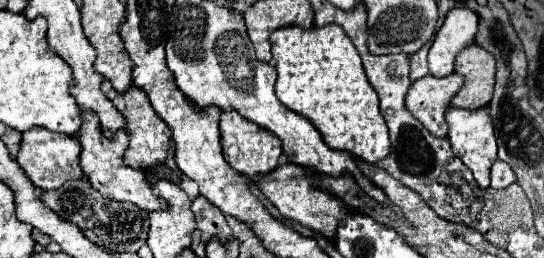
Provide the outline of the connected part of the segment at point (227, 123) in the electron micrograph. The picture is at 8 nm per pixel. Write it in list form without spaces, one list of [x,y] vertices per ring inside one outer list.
[[[222,113],[220,129],[222,129],[224,159],[230,163],[230,167],[234,167],[236,171],[240,171],[242,175],[246,175],[246,177],[258,177],[258,175],[270,173],[272,169],[278,167],[280,155],[282,155],[282,147],[280,147],[280,141],[274,139],[272,133],[256,127],[254,123],[248,123],[238,113]]]

